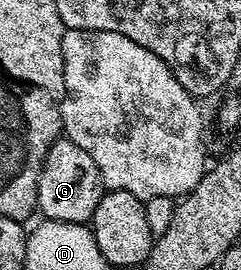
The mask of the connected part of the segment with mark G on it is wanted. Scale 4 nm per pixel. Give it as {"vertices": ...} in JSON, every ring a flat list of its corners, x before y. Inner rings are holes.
{"vertices":[[66,138,56,140,41,170,38,211,49,220,87,224,97,210,97,202,101,202,104,191,97,162,93,162,93,158,89,158,89,154,85,154,85,150,73,141]]}

